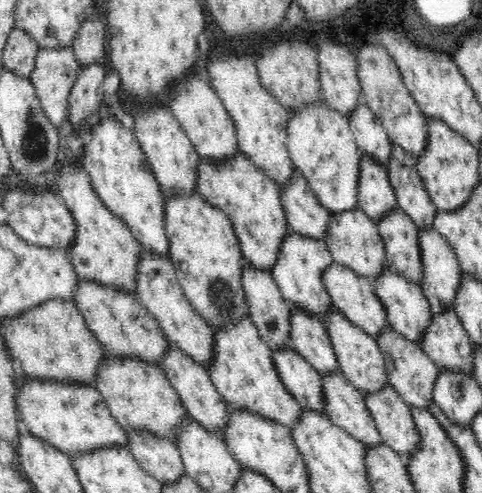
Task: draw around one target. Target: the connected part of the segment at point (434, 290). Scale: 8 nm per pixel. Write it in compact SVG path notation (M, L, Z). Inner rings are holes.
M418 228L418 242L422 253L423 274L422 282L418 282L418 285L426 295L431 311L433 314L442 314L444 310L450 310L450 308L454 310L454 298L456 298L463 272L454 249L434 228Z

